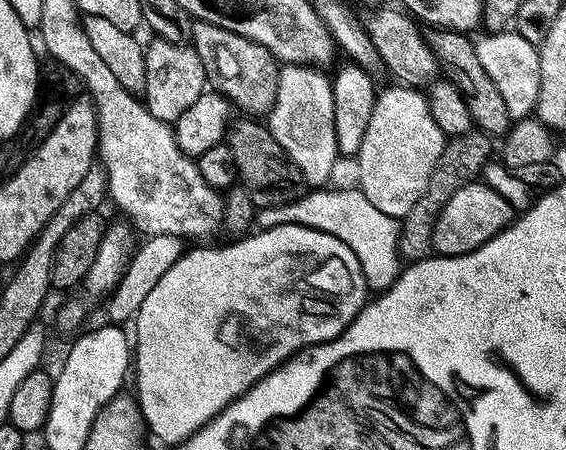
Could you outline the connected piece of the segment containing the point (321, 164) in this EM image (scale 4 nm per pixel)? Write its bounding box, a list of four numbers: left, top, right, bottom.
[265,64,340,180]

